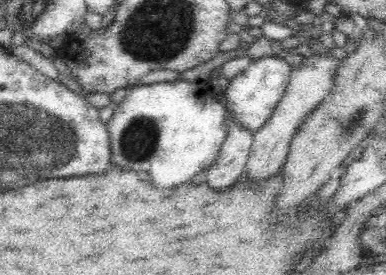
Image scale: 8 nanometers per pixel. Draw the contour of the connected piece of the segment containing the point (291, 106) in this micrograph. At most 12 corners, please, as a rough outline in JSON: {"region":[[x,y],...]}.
{"region":[[341,61],[293,68],[274,113],[253,133],[246,175],[280,171],[294,133],[332,92]]}

